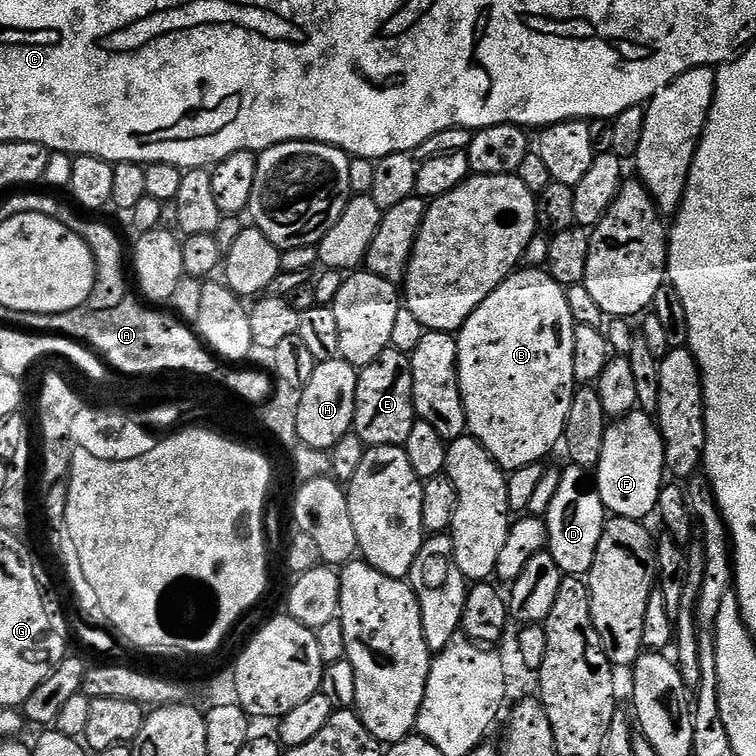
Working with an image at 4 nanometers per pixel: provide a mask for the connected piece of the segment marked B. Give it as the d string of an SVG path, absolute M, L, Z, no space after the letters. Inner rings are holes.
M521 267L519 270L507 276L502 283L493 290L466 318L456 336L458 346L458 378L460 379L460 393L464 403L464 413L468 423L468 432L481 446L496 459L496 463L505 470L515 470L522 466L541 463L544 455L552 447L561 443L564 427L567 426L567 415L570 414L572 396L575 395L578 385L576 382L576 367L574 366L574 342L576 341L576 320L570 314L570 302L565 285L560 284L543 267Z

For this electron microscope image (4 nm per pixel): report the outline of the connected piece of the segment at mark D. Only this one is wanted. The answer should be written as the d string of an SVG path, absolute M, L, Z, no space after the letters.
M568 466L560 472L558 494L554 494L554 502L550 502L546 517L549 540L546 551L558 562L560 571L565 576L587 577L594 566L594 554L598 554L598 542L602 538L602 530L606 519L606 511L589 473L583 468Z

